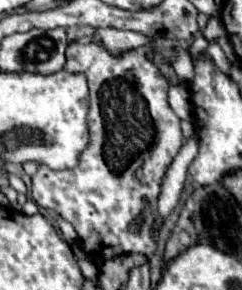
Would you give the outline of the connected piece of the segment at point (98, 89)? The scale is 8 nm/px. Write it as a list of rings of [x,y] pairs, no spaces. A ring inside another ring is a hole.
[[[73,42],[67,48],[67,72],[81,72],[87,76],[91,102],[89,102],[89,144],[79,156],[79,164],[71,170],[51,170],[47,166],[39,166],[37,174],[31,178],[31,196],[43,208],[57,210],[77,232],[83,248],[89,250],[87,254],[93,258],[93,242],[99,244],[99,260],[111,260],[121,254],[131,252],[155,252],[157,250],[157,230],[159,230],[159,212],[157,212],[157,198],[161,192],[161,180],[167,172],[167,166],[177,156],[183,146],[179,116],[171,110],[167,102],[169,84],[153,66],[151,60],[145,58],[141,52],[127,52],[119,58],[111,56],[103,46],[89,42],[79,44]],[[143,196],[151,200],[151,220],[147,220],[139,234],[129,232],[129,222],[141,214],[143,210]]]

